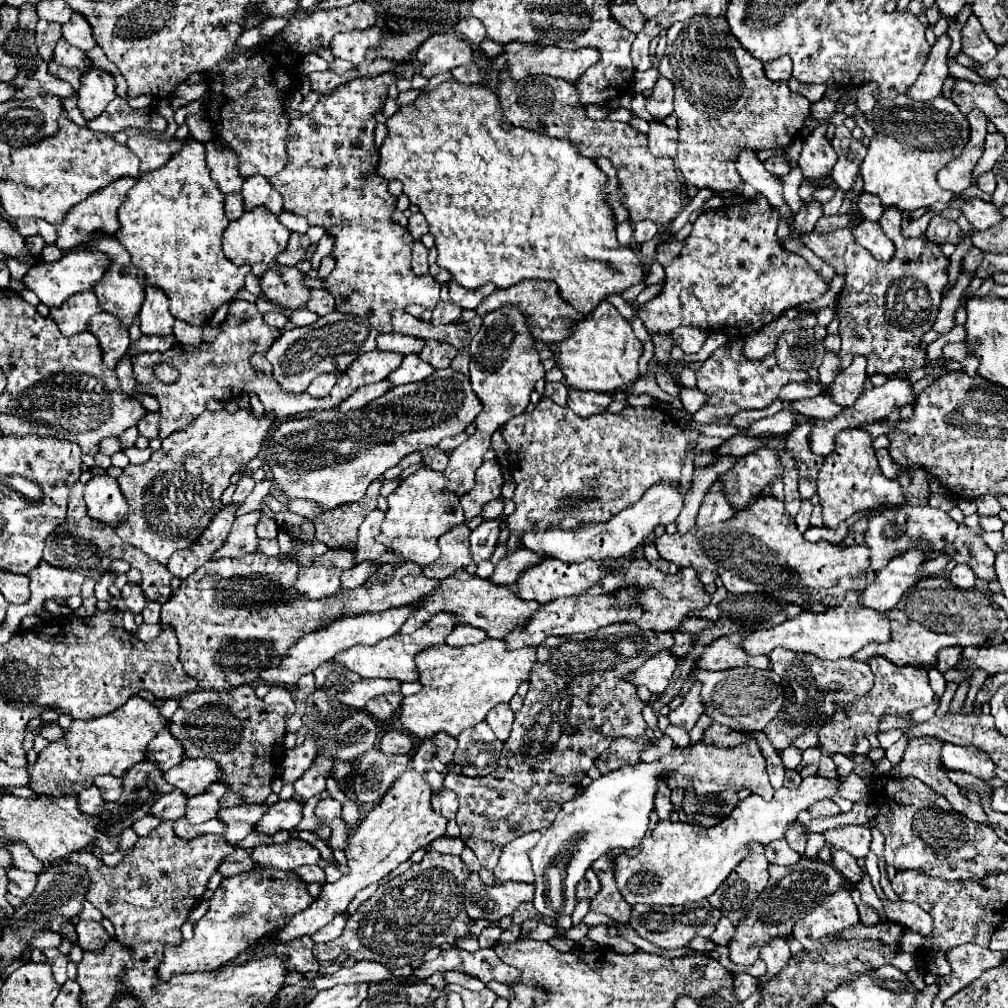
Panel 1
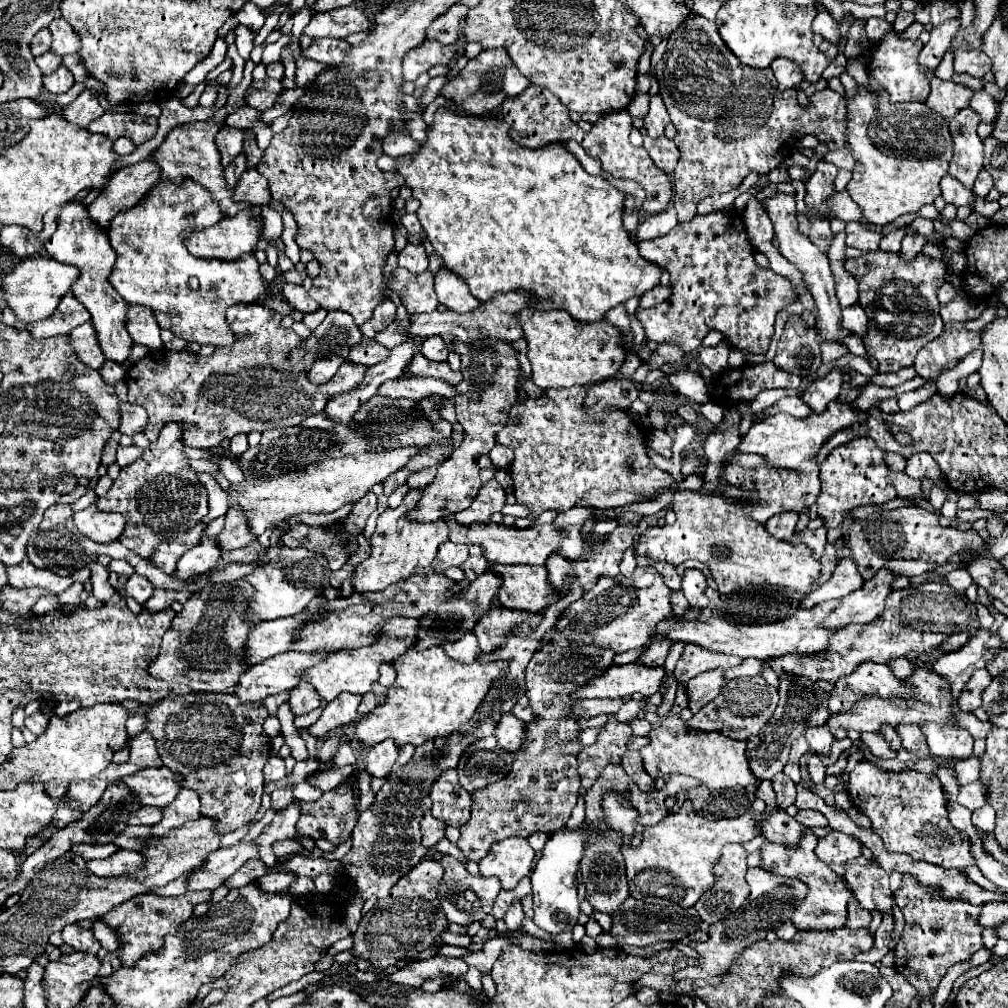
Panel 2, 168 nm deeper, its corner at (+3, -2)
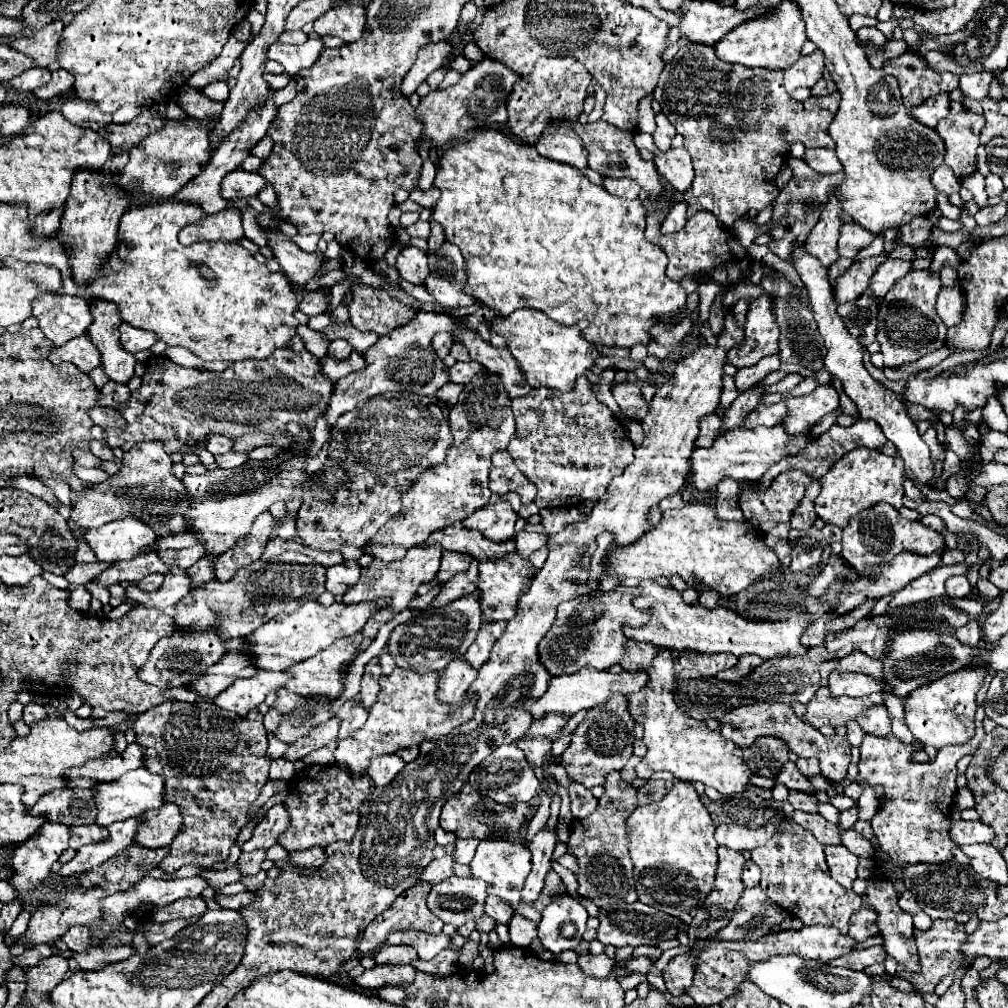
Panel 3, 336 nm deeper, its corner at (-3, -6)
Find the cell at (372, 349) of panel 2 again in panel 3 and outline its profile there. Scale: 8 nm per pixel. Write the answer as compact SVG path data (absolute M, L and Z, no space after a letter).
M352 352L350 358L346 358L346 360L336 360L332 356L320 358L320 370L332 382L336 382L338 378L342 378L344 374L360 370L360 366L364 366L364 358L362 358L360 352Z

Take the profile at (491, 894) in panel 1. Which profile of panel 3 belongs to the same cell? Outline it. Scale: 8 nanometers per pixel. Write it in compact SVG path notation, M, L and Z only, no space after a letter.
M450 876L430 888L426 904L444 924L458 928L468 920L478 920L484 914L486 888L488 884L476 878Z

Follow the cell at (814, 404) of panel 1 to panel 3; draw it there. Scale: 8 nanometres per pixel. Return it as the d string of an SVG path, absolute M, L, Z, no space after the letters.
M776 402L776 404L760 404L756 406L750 414L744 416L742 428L754 430L758 426L776 426L780 424L780 418L784 418L784 402Z

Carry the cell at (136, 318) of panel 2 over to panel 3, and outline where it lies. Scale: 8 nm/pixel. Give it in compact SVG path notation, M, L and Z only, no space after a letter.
M124 322L120 324L120 344L130 354L148 350L156 340L158 340L156 334L148 334L144 330L132 330L132 326L128 326Z

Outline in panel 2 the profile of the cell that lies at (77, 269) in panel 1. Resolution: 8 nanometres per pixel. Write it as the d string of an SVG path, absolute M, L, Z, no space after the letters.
M40 254L40 256L22 258L12 270L12 274L8 274L2 280L2 288L6 290L8 306L18 314L18 320L36 322L36 320L50 318L50 314L54 314L58 302L72 288L78 276L80 276L80 270L76 266L56 262L54 258Z

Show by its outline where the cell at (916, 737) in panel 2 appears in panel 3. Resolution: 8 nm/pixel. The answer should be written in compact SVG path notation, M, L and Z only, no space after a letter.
M884 688L882 694L884 694L884 706L888 708L890 716L894 716L894 718L898 718L898 720L904 720L904 706L902 706L902 700L896 698L896 696L892 696L892 694L886 694L886 690L888 690L888 688Z

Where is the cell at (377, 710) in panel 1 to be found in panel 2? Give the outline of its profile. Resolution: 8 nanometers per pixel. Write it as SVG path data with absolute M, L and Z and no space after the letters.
M370 692L370 694L364 694L362 696L362 702L358 706L358 714L360 716L366 716L370 712L374 712L378 706L382 706L386 700L386 694L376 694L376 692Z

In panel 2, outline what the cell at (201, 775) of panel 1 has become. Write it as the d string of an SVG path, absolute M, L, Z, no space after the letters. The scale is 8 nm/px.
M158 768L158 770L140 770L138 774L132 774L130 778L124 778L124 782L134 790L138 802L144 806L168 806L176 794L182 790L182 774L172 772L170 768Z

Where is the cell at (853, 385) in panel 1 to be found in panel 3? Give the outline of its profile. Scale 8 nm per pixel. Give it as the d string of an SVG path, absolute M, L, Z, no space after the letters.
M820 384L808 396L790 398L786 406L788 406L788 412L782 418L782 426L786 434L802 434L814 424L818 424L822 416L838 408L838 392L832 384L828 386Z

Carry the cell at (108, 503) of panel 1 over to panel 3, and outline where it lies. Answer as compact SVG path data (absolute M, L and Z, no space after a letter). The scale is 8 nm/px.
M122 518L102 528L88 530L86 542L100 562L132 560L156 544L154 530L138 518Z

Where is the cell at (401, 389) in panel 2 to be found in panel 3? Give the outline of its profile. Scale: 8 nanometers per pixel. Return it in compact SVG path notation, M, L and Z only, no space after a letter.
M446 382L438 392L436 392L436 398L442 398L448 406L454 406L460 392L462 392L464 384L454 384L454 382Z

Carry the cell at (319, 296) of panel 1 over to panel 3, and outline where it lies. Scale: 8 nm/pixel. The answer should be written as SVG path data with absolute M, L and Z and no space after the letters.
M330 288L312 290L312 292L304 294L304 298L300 302L300 310L308 316L316 316L316 314L326 312L328 304L330 304Z

